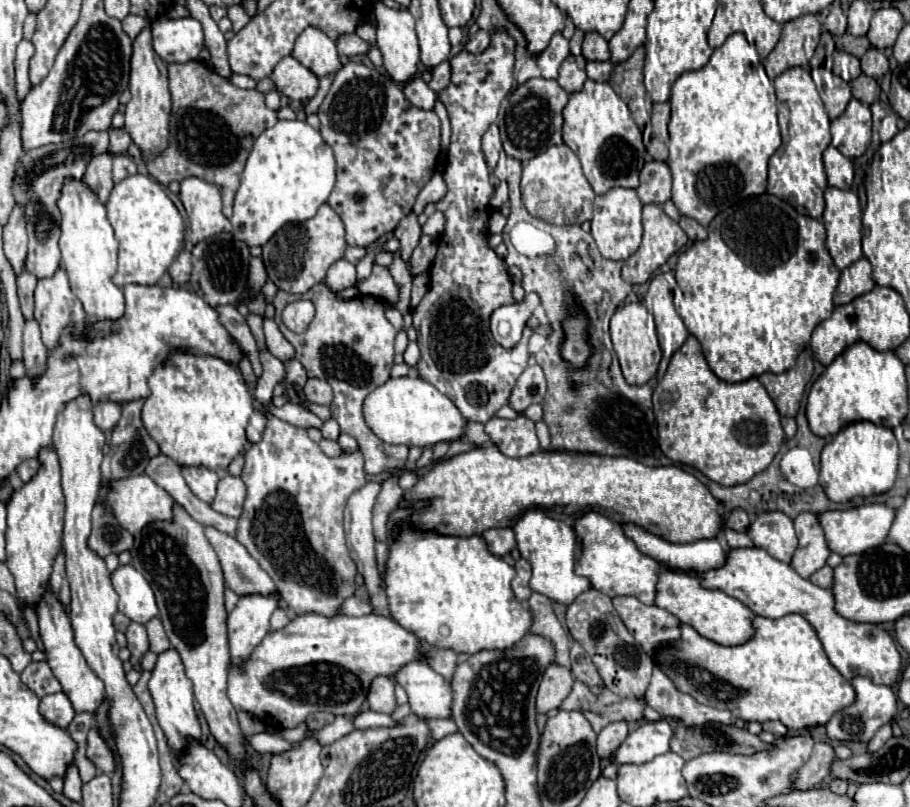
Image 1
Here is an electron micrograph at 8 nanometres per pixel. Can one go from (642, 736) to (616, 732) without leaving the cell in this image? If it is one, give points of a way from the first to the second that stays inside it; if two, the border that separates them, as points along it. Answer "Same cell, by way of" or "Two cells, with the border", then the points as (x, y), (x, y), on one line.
Two cells, with the border (612, 760), (613, 753), (622, 745), (622, 742), (626, 740), (631, 730)

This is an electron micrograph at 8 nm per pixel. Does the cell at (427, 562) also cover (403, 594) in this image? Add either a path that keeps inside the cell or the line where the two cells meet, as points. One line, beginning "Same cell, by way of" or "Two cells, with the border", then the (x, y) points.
Same cell, by way of (413, 578)

